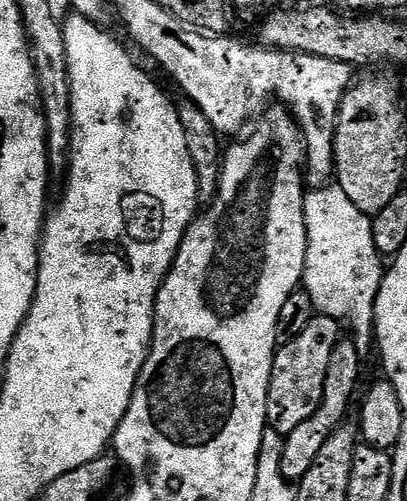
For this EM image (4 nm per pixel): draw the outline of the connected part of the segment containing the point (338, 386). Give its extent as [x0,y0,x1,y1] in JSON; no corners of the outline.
[281,345,363,480]

